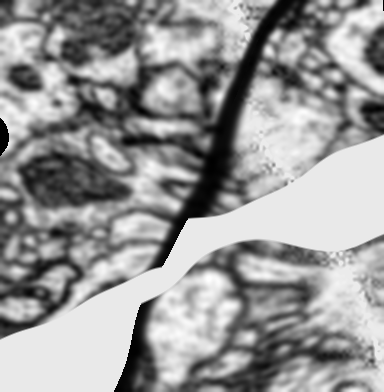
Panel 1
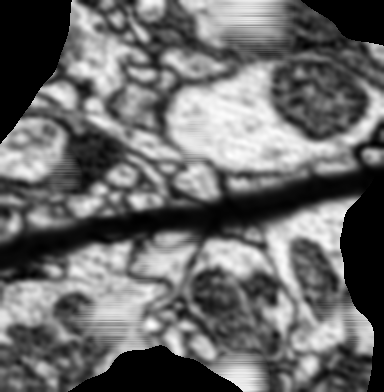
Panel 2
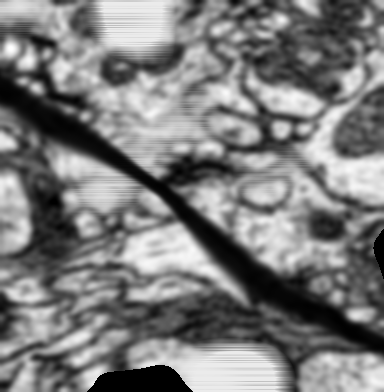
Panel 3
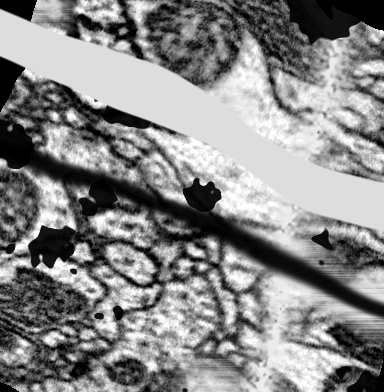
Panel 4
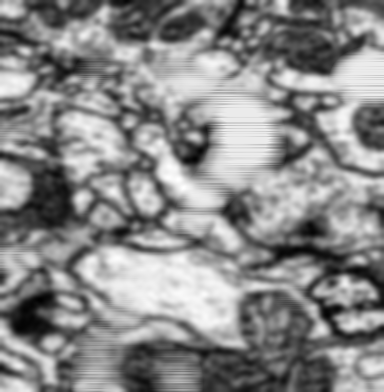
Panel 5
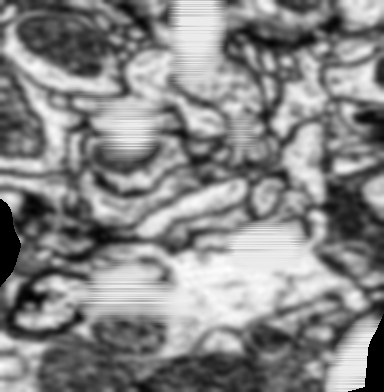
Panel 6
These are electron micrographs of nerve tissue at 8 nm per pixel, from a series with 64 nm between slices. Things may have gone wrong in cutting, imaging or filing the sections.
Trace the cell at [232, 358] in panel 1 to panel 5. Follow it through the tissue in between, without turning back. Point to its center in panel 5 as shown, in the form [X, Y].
[157, 331]

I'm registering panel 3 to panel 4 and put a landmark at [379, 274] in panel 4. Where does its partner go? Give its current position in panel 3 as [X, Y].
[3, 236]

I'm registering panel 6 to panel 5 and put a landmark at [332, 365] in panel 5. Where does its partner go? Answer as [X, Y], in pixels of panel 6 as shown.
[54, 367]

